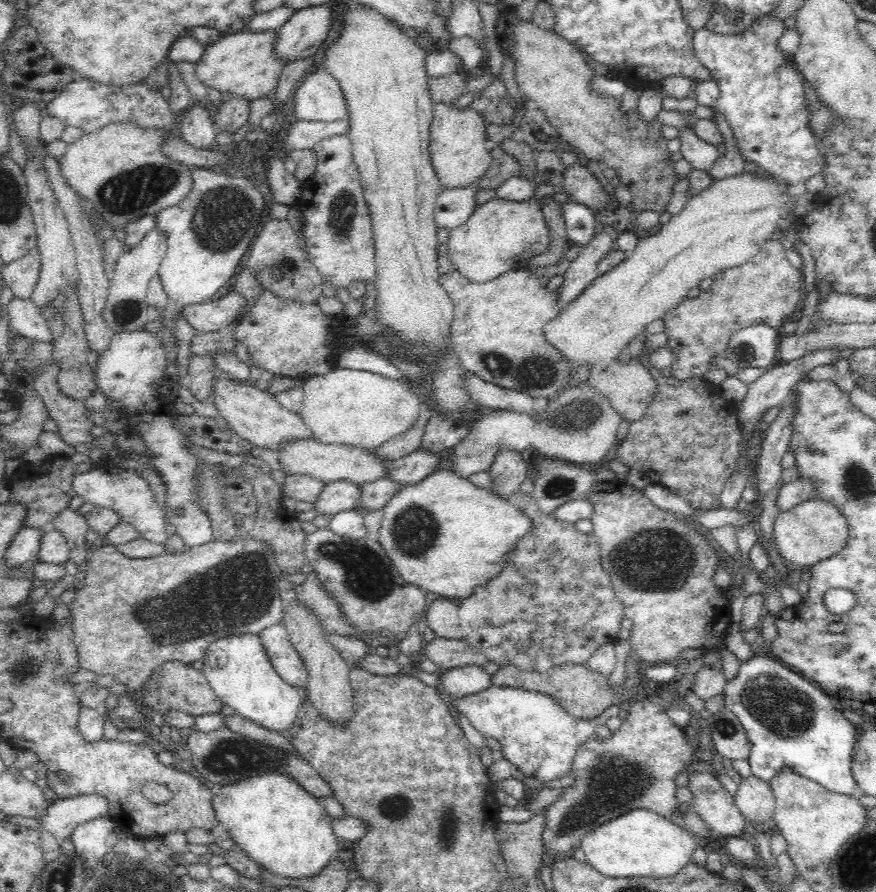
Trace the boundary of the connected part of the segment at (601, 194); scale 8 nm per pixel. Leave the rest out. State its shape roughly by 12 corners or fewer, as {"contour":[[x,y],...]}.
{"contour":[[578,162],[565,168],[568,201],[594,213],[611,203],[600,182]]}

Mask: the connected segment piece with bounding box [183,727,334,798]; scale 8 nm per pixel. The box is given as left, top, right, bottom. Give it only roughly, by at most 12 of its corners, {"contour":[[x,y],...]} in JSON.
{"contour":[[229,728],[190,730],[186,769],[211,786],[257,773],[293,778],[312,797],[330,787],[290,749]]}

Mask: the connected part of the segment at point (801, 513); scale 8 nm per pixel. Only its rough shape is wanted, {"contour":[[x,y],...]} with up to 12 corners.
{"contour":[[806,500],[776,515],[773,541],[792,570],[848,540],[842,512]]}

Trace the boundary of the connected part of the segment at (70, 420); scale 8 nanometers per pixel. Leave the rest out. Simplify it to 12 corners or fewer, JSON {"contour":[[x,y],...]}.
{"contour":[[52,362],[36,378],[35,390],[54,420],[62,442],[90,442],[93,424],[80,400],[57,387]]}

